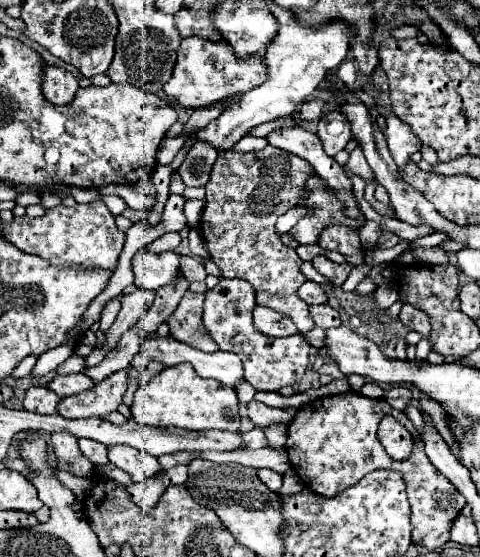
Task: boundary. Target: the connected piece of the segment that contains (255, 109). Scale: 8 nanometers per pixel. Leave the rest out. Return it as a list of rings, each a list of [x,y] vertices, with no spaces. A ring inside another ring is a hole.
[[[332,21],[312,29],[302,25],[282,25],[264,55],[266,81],[256,89],[242,93],[238,103],[228,105],[218,119],[198,131],[198,139],[212,145],[218,153],[228,151],[256,125],[296,113],[298,105],[304,103],[304,99],[308,99],[326,79],[326,73],[344,61],[350,37],[354,37],[354,31],[344,21]]]

